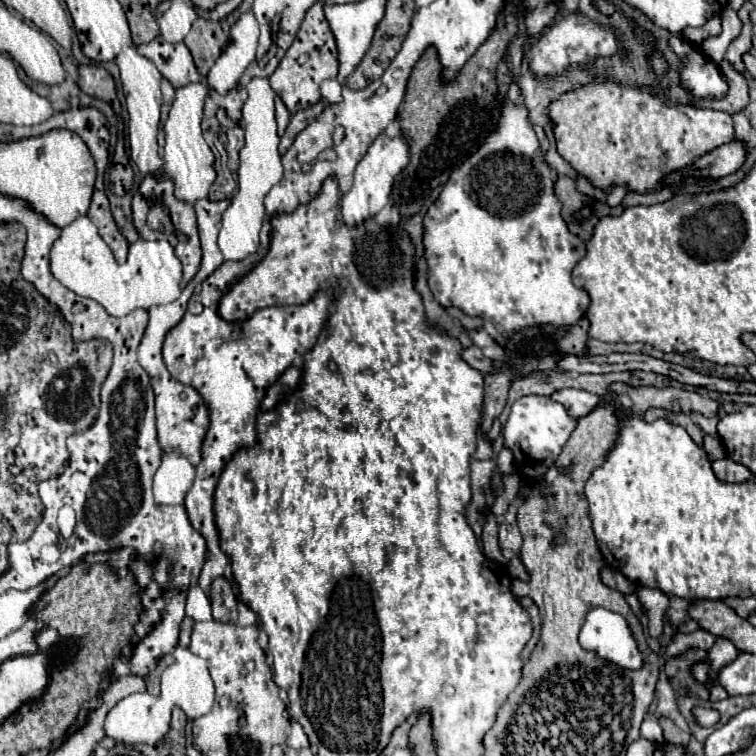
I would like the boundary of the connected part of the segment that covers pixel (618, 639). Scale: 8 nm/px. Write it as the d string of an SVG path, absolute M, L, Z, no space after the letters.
M596 607L586 615L586 623L580 631L580 645L624 669L644 667L644 653L640 651L628 621L620 613L612 613L604 607Z

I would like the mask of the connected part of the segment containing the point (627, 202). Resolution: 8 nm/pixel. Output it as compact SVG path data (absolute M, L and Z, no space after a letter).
M662 189L656 193L648 193L648 195L640 195L640 193L628 193L622 199L622 207L632 207L632 205L654 205L654 203L662 203L666 199L670 199L674 195L672 189Z

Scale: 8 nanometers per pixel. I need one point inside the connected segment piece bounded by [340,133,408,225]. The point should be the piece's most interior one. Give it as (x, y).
(374, 177)

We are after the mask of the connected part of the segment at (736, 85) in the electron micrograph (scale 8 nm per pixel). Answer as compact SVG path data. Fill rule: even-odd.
M724 59L722 63L718 63L718 69L720 69L722 77L726 79L728 87L730 87L728 93L726 93L726 97L716 99L716 101L706 99L706 101L700 101L700 103L706 105L706 107L710 107L710 109L726 111L730 115L736 113L736 111L742 111L748 105L748 81L746 81L746 77L740 71L736 71L728 59Z

